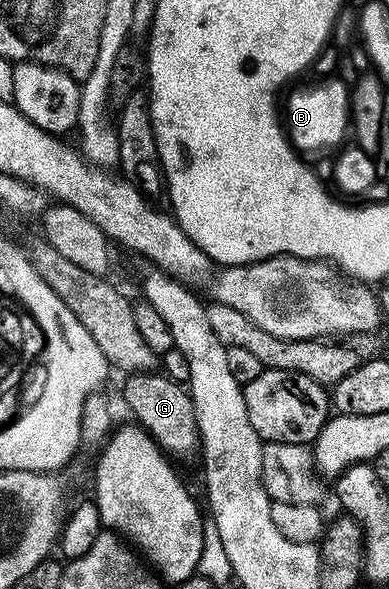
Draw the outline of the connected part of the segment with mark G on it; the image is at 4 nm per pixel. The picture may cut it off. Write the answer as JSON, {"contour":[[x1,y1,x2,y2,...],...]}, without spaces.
{"contour":[[139,371,131,374,122,387,122,399,134,410,137,426,143,427,154,438,167,456,190,455,199,450,198,422,194,416,194,403,183,384,165,373]]}

